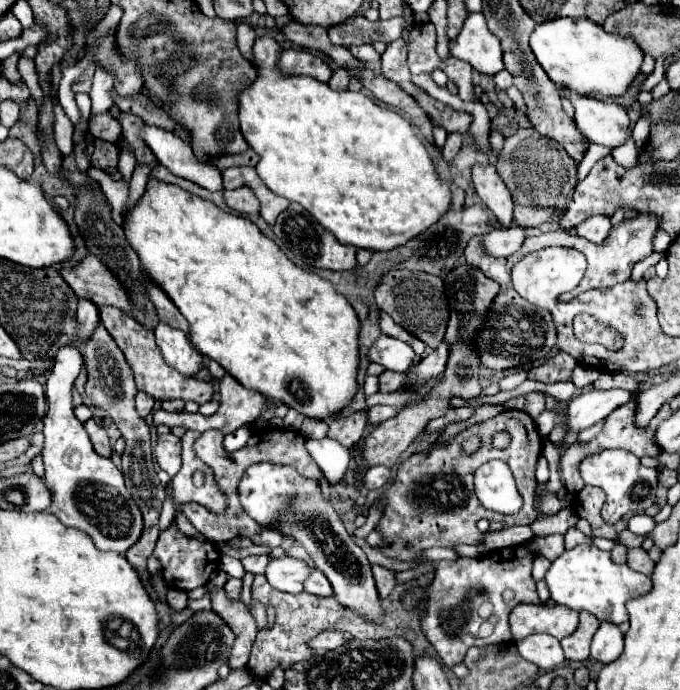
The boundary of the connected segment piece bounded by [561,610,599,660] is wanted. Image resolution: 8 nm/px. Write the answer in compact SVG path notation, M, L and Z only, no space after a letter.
M585 610L579 612L577 630L571 636L565 636L561 640L561 646L563 646L563 652L565 652L567 660L589 658L589 646L591 646L591 638L593 638L597 626L599 626L599 620L593 614L585 612Z

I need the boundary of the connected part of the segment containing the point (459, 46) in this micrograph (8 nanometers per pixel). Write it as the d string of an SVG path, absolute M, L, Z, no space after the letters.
M469 14L457 38L449 42L451 56L469 62L475 70L483 74L497 74L503 70L503 52L497 36L489 32L485 16Z

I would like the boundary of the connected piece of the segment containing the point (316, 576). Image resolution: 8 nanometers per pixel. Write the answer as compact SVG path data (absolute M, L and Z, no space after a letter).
M313 570L309 580L305 580L305 592L315 596L333 596L333 588L321 570Z

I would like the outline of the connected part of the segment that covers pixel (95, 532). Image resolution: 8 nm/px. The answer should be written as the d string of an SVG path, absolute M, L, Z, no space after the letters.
M69 344L57 352L55 364L45 384L45 398L49 410L43 418L43 462L45 484L53 496L49 512L55 514L65 526L73 526L87 532L99 550L115 550L119 554L125 554L125 550L139 540L143 518L137 510L135 500L125 488L121 470L113 464L111 458L99 456L95 452L83 424L73 414L71 388L83 366L83 358L77 346L79 344Z

